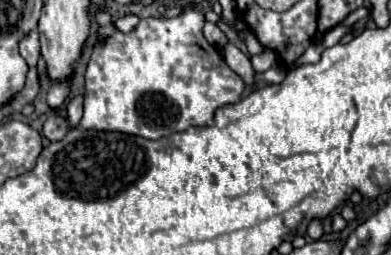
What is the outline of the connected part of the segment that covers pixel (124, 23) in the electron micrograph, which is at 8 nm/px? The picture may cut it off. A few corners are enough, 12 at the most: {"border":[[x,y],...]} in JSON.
{"border":[[125,16],[115,22],[119,32],[131,32],[139,24],[137,16]]}

